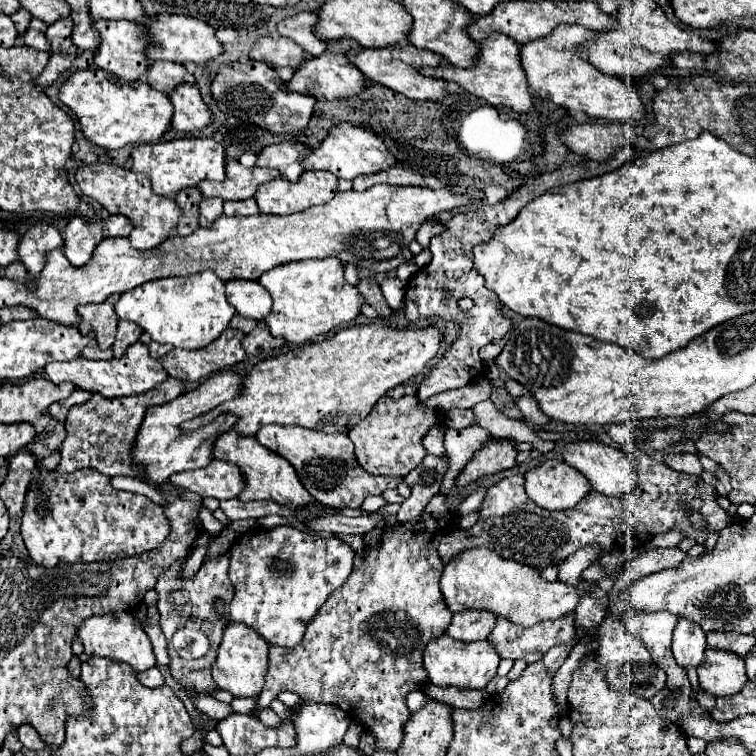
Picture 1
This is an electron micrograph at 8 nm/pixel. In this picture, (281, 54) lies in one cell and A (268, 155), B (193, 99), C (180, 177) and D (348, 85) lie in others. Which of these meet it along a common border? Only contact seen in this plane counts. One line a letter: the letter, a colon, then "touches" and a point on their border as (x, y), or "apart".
A: apart
B: apart
C: apart
D: touches (301, 62)

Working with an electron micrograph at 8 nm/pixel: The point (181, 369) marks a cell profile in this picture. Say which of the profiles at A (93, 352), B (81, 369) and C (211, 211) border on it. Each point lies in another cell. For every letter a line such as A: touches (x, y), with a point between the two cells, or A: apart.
A: apart
B: touches (163, 368)
C: apart

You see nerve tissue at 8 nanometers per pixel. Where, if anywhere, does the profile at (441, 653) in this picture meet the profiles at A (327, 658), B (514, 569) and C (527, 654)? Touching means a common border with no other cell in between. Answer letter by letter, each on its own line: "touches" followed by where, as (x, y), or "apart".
A: touches (423, 651)
B: apart
C: touches (494, 648)

